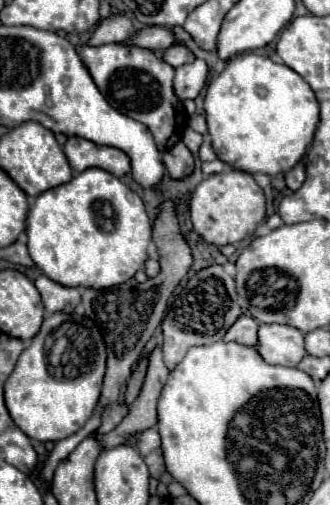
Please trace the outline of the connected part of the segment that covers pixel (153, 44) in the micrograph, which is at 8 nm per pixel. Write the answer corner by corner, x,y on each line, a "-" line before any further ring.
145,27
145,29
137,31
137,35
133,35
125,43
133,43
133,45
139,45
139,47
145,47
151,51
165,51
175,41
177,41
175,33
165,27

